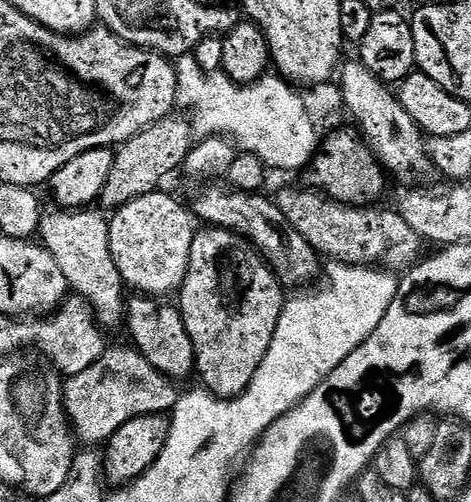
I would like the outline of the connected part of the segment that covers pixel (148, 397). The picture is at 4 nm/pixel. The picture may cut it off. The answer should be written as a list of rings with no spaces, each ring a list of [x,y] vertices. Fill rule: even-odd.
[[[115,346],[103,353],[101,360],[97,364],[92,364],[85,368],[85,372],[77,372],[77,376],[66,379],[63,383],[63,403],[67,409],[67,421],[71,423],[71,429],[80,443],[88,447],[95,448],[100,444],[105,444],[129,420],[133,420],[142,414],[167,414],[174,411],[175,406],[181,397],[181,390],[178,390],[176,383],[165,377],[145,356],[141,356],[139,351],[127,346]]]

